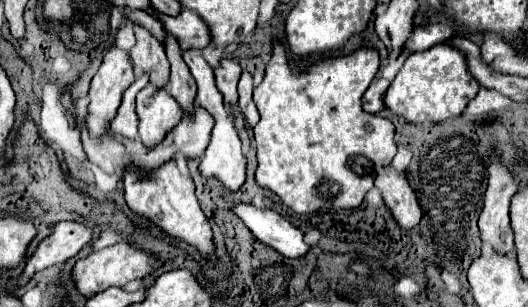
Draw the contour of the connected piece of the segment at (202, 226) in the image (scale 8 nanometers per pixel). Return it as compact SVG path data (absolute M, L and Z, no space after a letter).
M174 160L158 168L156 174L126 172L122 182L124 182L124 200L134 214L150 220L166 236L172 236L176 240L182 240L194 246L204 262L212 262L212 264L218 262L216 246L212 240L212 228L194 196L194 182L180 174Z

